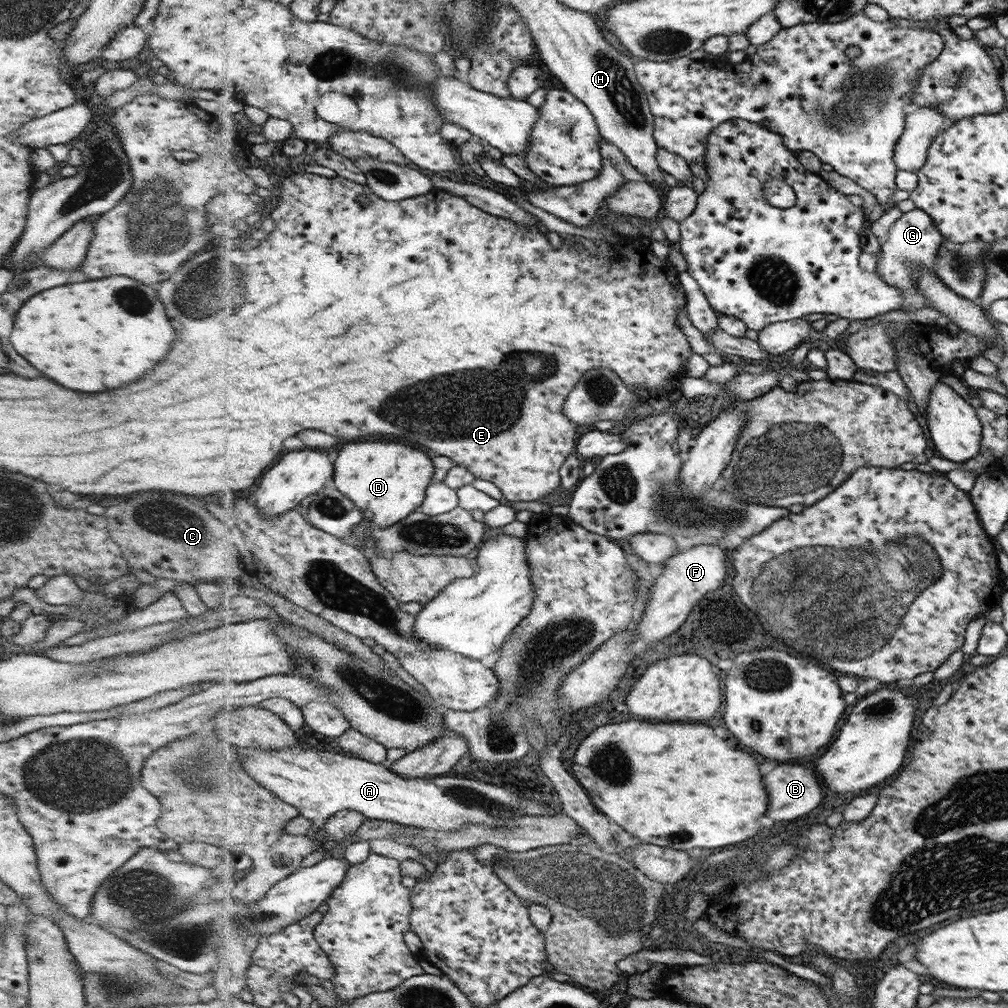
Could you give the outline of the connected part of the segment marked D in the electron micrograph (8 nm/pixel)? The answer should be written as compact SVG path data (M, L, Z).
M370 440L350 444L342 450L335 467L335 484L365 512L373 525L388 528L413 515L425 503L437 473L435 459L426 450L392 440Z

